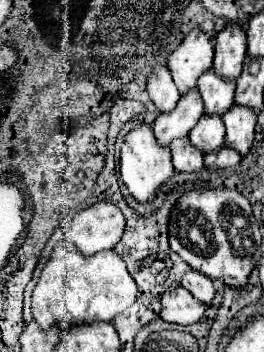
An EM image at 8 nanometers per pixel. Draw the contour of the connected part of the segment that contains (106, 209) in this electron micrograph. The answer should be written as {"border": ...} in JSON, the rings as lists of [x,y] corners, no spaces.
{"border":[[[100,201],[74,215],[66,231],[66,239],[70,239],[84,257],[90,257],[100,251],[114,249],[122,239],[124,225],[126,219],[122,211],[114,203]]]}

